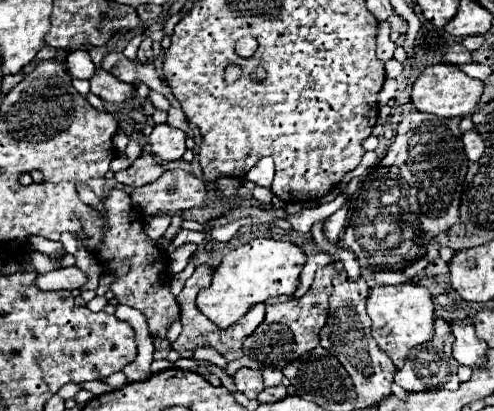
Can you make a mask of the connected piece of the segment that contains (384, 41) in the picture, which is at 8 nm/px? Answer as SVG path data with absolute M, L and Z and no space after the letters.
M382 21L378 25L378 35L376 35L376 53L378 53L378 59L382 59L382 61L392 59L394 49L396 49L396 43L390 41L390 23Z

